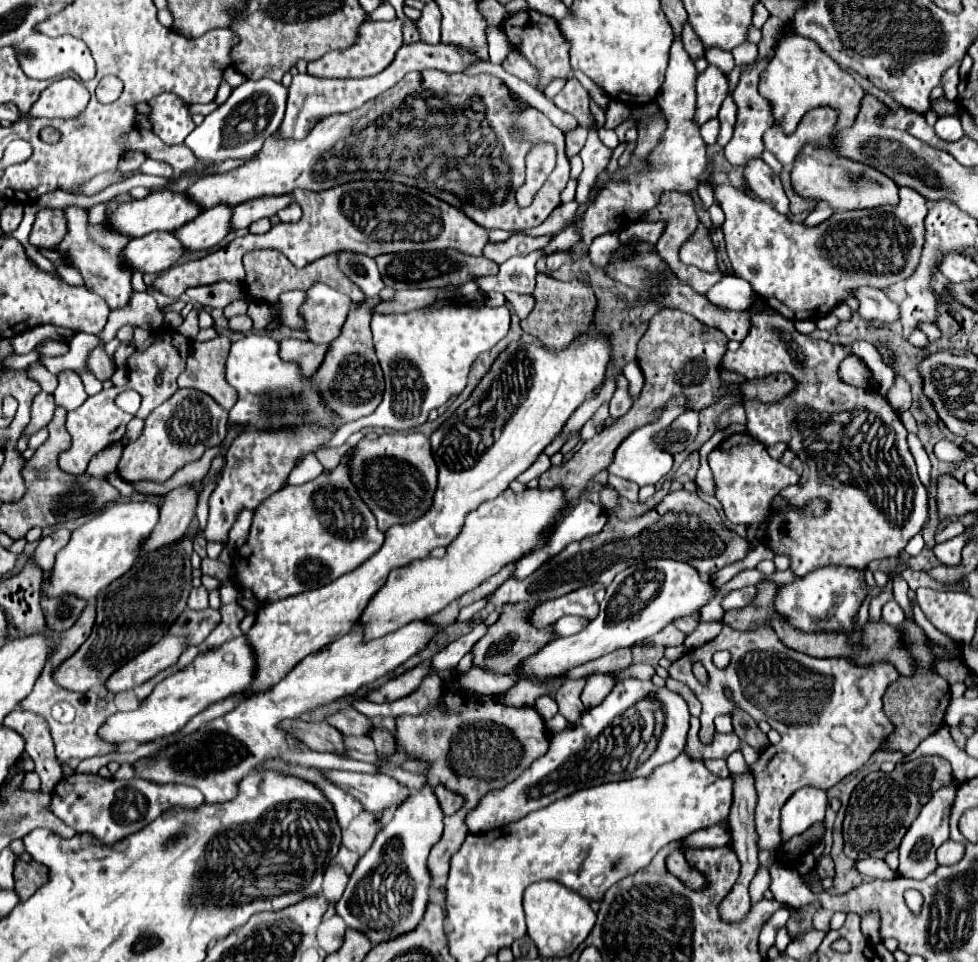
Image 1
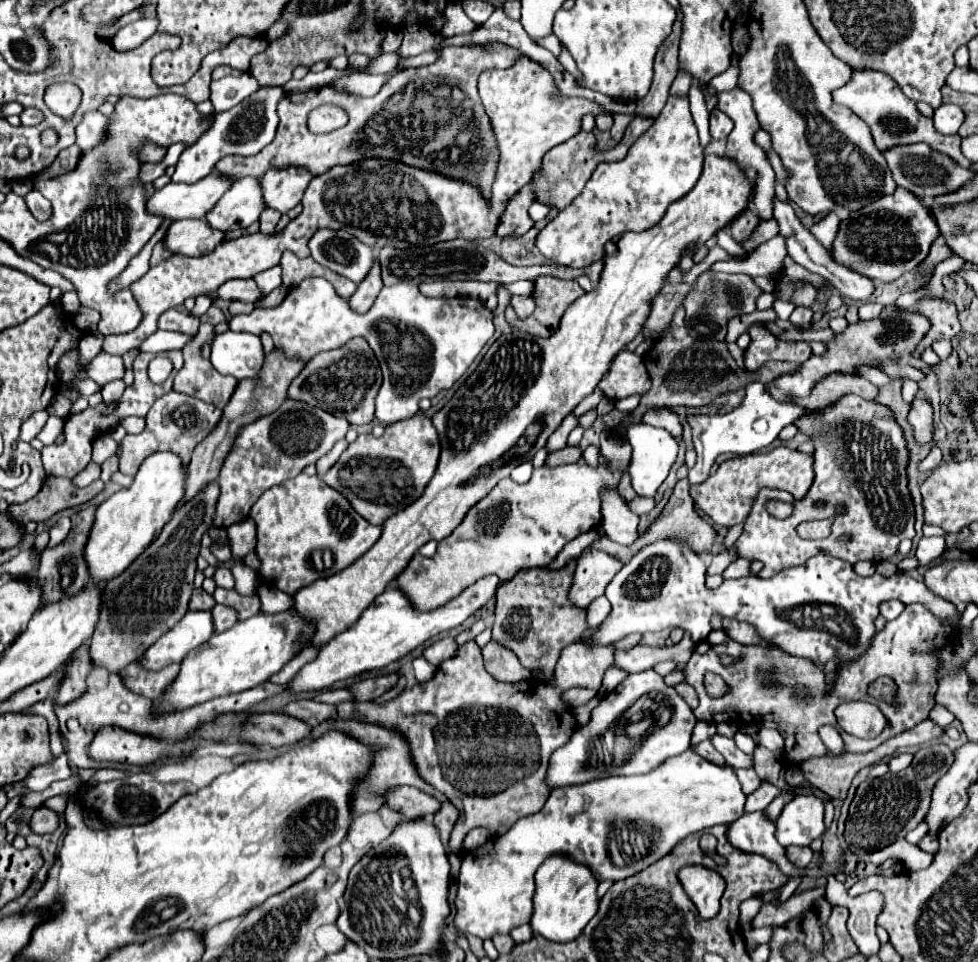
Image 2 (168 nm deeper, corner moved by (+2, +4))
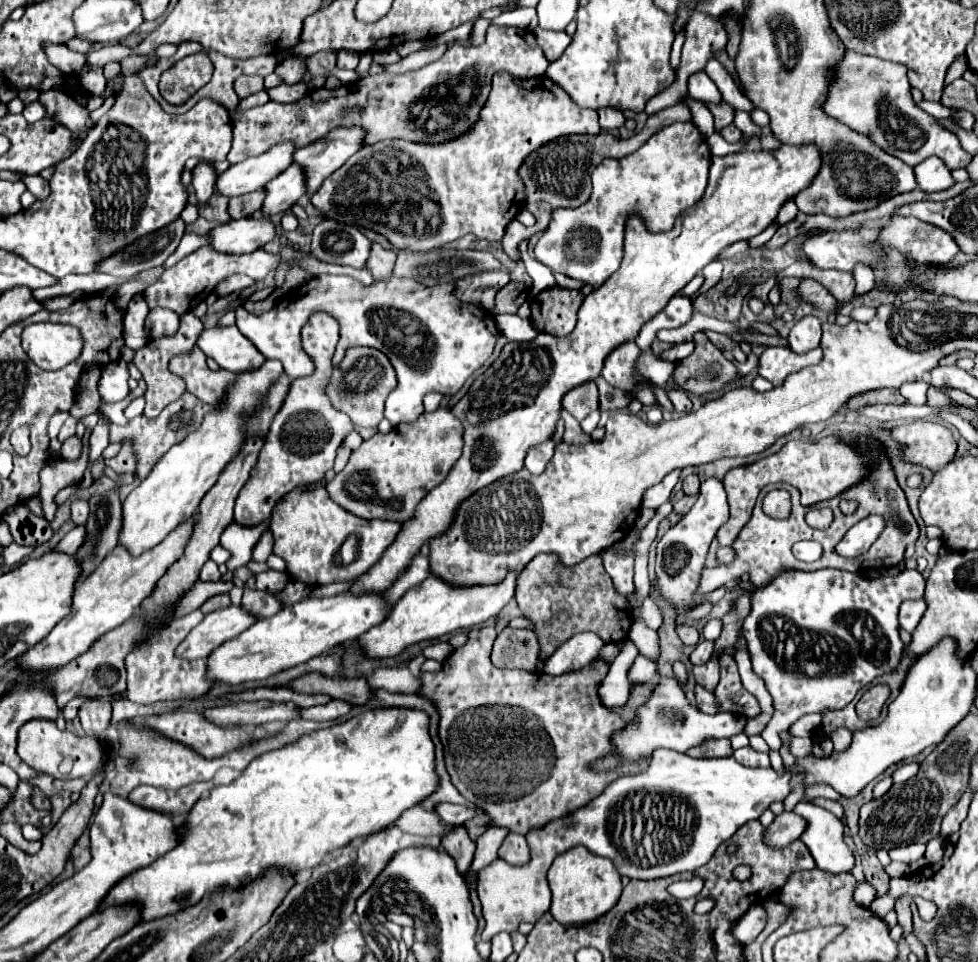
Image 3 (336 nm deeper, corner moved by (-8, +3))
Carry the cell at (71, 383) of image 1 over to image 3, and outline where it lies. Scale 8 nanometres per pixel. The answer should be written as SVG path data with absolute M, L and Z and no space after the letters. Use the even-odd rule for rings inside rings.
M124 360L110 362L102 368L102 378L98 382L98 392L104 402L120 402L128 396L128 370Z

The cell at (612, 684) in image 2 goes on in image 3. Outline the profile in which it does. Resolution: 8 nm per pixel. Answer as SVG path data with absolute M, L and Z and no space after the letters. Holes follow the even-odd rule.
M638 656L628 670L630 684L652 684L656 676L656 664L644 656Z

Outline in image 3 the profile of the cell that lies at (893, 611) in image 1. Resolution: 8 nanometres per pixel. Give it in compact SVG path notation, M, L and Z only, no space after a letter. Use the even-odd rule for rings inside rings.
M924 598L902 602L902 606L900 606L900 616L898 616L898 618L900 618L900 626L902 626L906 632L912 632L912 630L918 626L918 620L922 618L924 610L926 610Z

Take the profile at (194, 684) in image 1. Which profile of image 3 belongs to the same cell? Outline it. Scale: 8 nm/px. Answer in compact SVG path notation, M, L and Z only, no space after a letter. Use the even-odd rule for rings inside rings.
M350 592L336 594L332 598L306 598L294 606L284 608L278 616L262 618L246 632L218 646L206 664L206 678L214 684L238 686L244 682L266 680L288 668L304 664L310 658L330 652L330 648L356 640L360 634L380 624L388 616L390 608L384 604L382 594L352 596Z

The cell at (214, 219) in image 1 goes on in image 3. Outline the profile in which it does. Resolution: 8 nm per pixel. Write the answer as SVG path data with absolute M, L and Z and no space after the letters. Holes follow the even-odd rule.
M292 164L288 170L278 174L270 184L264 188L264 202L262 202L262 214L264 216L274 216L282 214L292 208L292 204L306 194L306 184L304 184L304 174L302 168Z

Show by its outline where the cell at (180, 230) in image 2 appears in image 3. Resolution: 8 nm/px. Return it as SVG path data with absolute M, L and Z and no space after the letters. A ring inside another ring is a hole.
M240 218L220 224L208 232L208 246L222 254L248 254L274 238L274 224L268 218Z

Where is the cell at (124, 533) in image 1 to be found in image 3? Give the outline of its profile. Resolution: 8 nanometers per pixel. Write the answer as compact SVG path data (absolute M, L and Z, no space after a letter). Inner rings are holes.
M266 360L262 368L242 374L216 412L208 414L196 432L170 448L154 464L148 478L122 502L122 530L118 534L118 544L122 548L126 548L132 556L140 556L142 552L160 544L174 528L178 528L178 524L182 524L182 520L194 516L202 496L216 484L224 466L240 452L242 442L246 440L240 416L258 408L258 400L262 394L266 394L268 386L282 374L282 370L284 368L278 360Z

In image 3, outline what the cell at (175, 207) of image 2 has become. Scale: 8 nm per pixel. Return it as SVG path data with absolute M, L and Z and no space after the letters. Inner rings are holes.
M284 142L260 156L246 158L230 166L226 172L218 176L214 194L234 198L264 188L268 180L272 180L292 164L292 152L294 152L294 144Z

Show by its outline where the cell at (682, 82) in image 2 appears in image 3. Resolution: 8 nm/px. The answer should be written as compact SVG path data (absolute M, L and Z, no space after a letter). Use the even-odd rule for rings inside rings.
M686 96L684 102L688 104L688 108L690 108L692 116L694 116L694 122L696 122L696 126L700 128L700 132L702 132L704 136L712 136L712 134L714 134L714 116L712 116L712 112L708 110L708 106L706 106L704 102L692 98L692 96Z

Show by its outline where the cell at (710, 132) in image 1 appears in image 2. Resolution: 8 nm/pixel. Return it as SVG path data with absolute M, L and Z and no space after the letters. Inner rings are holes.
M722 111L710 113L710 135L712 139L726 139L732 131L732 119L726 117Z

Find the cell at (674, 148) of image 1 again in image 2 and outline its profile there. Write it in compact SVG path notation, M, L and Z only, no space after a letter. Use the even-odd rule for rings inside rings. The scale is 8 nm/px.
M668 97L664 111L656 117L654 125L636 139L628 155L616 163L600 163L594 169L588 183L584 185L584 189L574 197L574 201L554 219L548 221L548 225L536 237L538 251L546 255L546 259L558 265L584 269L584 243L590 243L590 265L600 261L604 257L604 245L612 237L624 231L646 231L658 225L670 203L682 199L696 185L702 171L702 161L704 161L704 149L700 145L688 101L680 97Z

